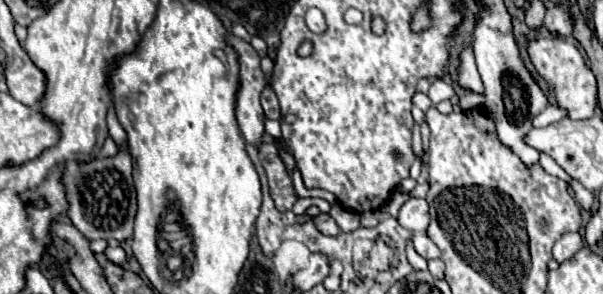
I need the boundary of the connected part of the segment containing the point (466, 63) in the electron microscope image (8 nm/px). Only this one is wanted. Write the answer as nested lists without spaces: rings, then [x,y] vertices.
[[[464,48],[462,54],[462,64],[458,68],[458,84],[462,88],[468,88],[472,92],[478,92],[482,94],[484,92],[484,86],[482,86],[482,80],[480,80],[480,74],[476,70],[476,62],[474,62],[474,54],[472,54],[472,48]]]

